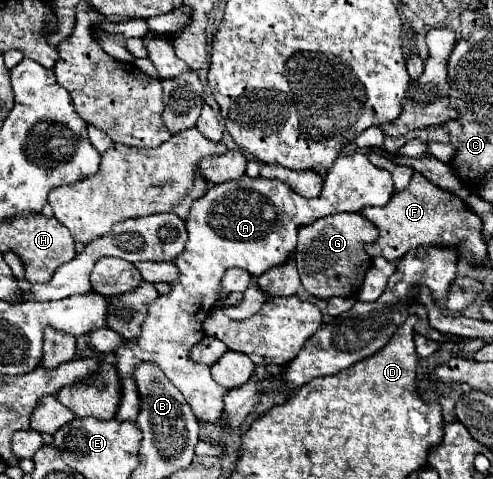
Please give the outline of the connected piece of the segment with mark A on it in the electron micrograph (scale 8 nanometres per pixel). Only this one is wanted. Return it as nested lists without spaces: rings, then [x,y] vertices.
[[[365,154],[339,156],[327,170],[323,180],[323,192],[317,198],[303,198],[285,182],[267,178],[243,176],[235,182],[223,182],[209,186],[203,198],[197,198],[185,218],[187,244],[185,250],[173,260],[179,276],[169,284],[171,292],[159,296],[149,304],[141,334],[137,340],[127,340],[125,346],[115,350],[115,368],[121,378],[121,402],[117,416],[123,420],[135,420],[139,414],[139,394],[135,394],[135,382],[131,382],[131,370],[137,362],[155,362],[167,374],[167,378],[181,390],[193,408],[195,416],[205,422],[219,420],[223,412],[225,388],[211,378],[209,366],[199,366],[187,358],[187,350],[195,346],[203,334],[203,320],[219,300],[219,282],[225,270],[241,266],[251,276],[259,276],[271,266],[283,264],[295,250],[297,232],[301,226],[337,212],[359,212],[365,206],[383,206],[393,196],[393,180],[387,170],[375,168]]]

